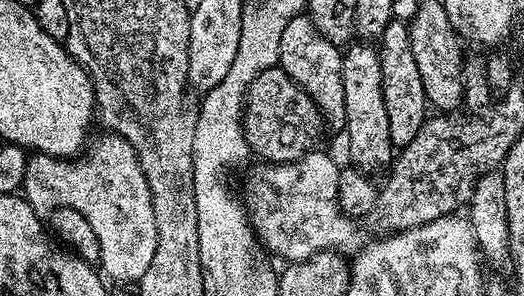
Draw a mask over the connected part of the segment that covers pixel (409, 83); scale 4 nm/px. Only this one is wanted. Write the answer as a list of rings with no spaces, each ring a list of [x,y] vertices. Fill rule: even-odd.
[[[392,19],[377,42],[383,76],[385,111],[389,115],[389,139],[395,147],[408,145],[429,117],[425,87],[421,87],[421,75],[417,71],[417,62],[413,59],[413,47],[409,43],[407,27],[408,22]]]

